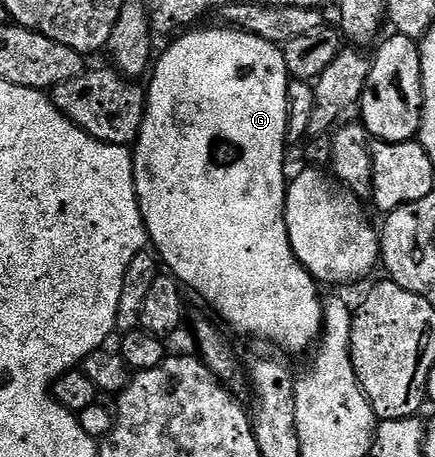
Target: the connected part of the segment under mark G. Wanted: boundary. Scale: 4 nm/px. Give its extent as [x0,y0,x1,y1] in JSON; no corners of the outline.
[132,27,324,353]

